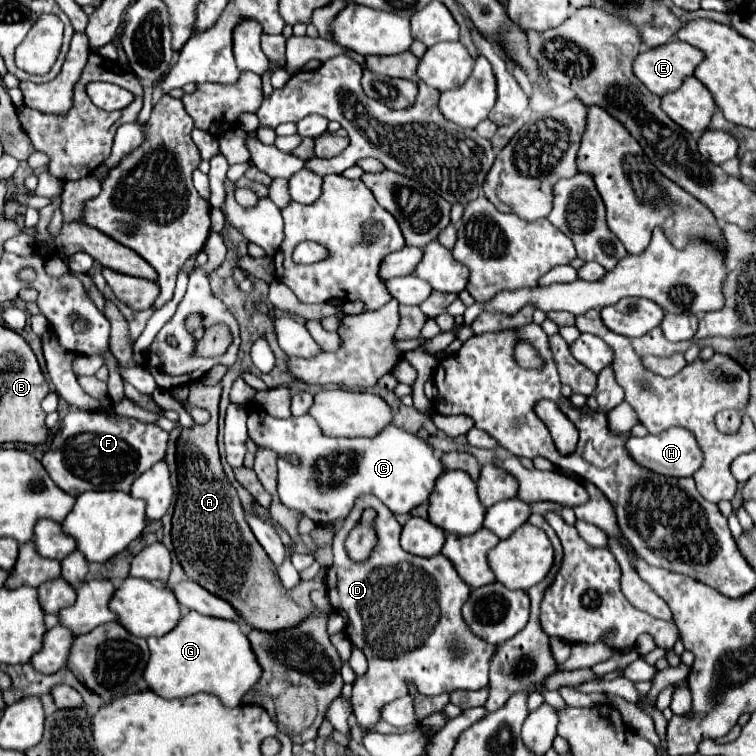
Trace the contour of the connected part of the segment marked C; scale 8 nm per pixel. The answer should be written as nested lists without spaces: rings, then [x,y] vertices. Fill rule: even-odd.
[[[247,404],[245,410],[249,438],[259,448],[269,448],[277,454],[279,500],[287,508],[309,516],[315,524],[329,524],[337,518],[345,518],[355,498],[361,494],[377,496],[393,514],[407,514],[429,500],[435,480],[445,470],[429,442],[397,426],[387,426],[375,438],[331,438],[321,432],[319,424],[309,414],[279,420],[259,406]],[[285,454],[297,454],[301,466],[291,466],[283,458]]]

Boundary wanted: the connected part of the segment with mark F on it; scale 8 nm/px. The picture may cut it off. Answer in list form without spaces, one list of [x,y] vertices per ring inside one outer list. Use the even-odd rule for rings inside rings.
[[[71,410],[57,434],[49,452],[43,456],[43,466],[51,480],[61,486],[79,486],[89,490],[123,490],[129,492],[137,476],[165,458],[169,432],[157,424],[139,422],[127,416],[107,416],[105,412]]]

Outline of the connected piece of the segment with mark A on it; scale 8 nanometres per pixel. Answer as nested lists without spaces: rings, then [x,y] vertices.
[[[191,384],[189,388],[189,402],[195,406],[205,408],[211,414],[209,424],[205,426],[193,426],[191,430],[183,430],[181,438],[177,442],[177,480],[179,480],[179,498],[175,504],[175,514],[173,514],[173,548],[177,554],[179,564],[183,566],[185,574],[195,580],[199,586],[207,588],[213,596],[229,602],[241,620],[245,620],[251,628],[263,630],[263,632],[279,632],[285,628],[295,628],[309,616],[319,616],[321,612],[315,608],[311,602],[309,594],[315,588],[323,588],[325,572],[321,570],[317,578],[311,582],[299,582],[295,588],[285,590],[281,586],[281,580],[277,576],[275,564],[265,556],[263,548],[257,544],[257,538],[253,536],[249,524],[245,522],[243,506],[239,502],[239,496],[235,488],[227,482],[227,476],[223,472],[221,460],[219,460],[219,450],[217,450],[217,406],[219,406],[219,394],[221,394],[221,384],[215,386],[205,386],[205,384]]]

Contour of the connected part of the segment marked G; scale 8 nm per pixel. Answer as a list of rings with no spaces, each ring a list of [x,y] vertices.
[[[185,610],[173,632],[165,634],[163,638],[149,638],[147,644],[149,644],[151,658],[145,668],[143,678],[147,680],[149,688],[163,698],[185,698],[185,696],[191,696],[197,692],[207,692],[207,694],[219,696],[225,706],[233,708],[233,706],[241,704],[243,696],[261,678],[261,666],[257,664],[251,644],[249,644],[247,636],[241,632],[237,620],[211,618],[211,616],[203,616],[199,612],[193,612],[193,610]]]

